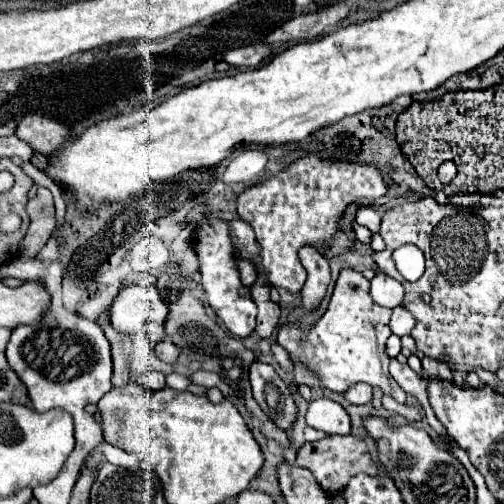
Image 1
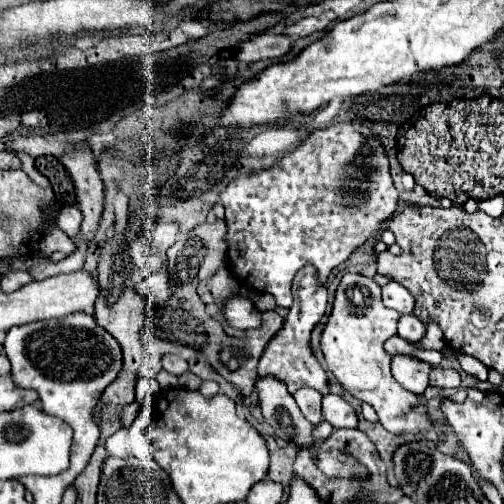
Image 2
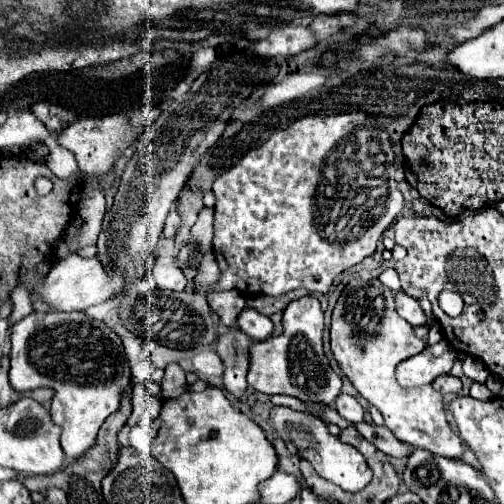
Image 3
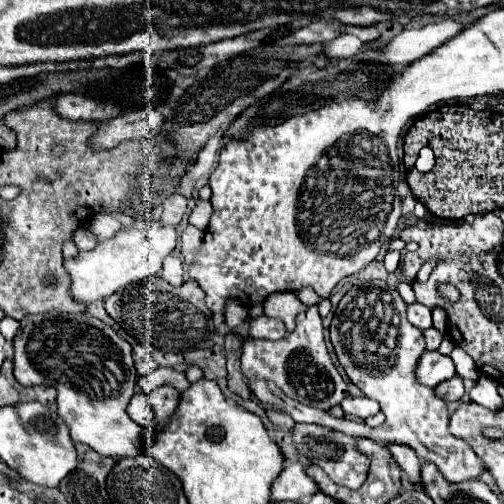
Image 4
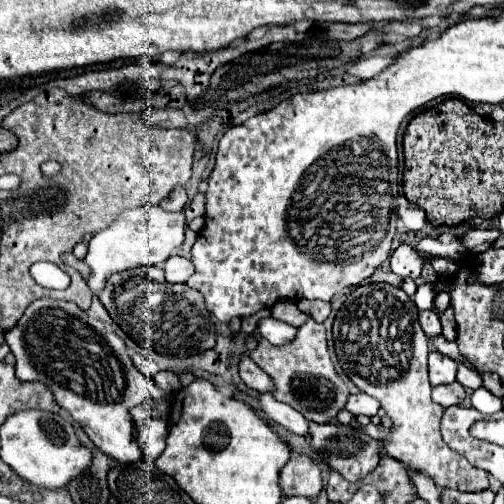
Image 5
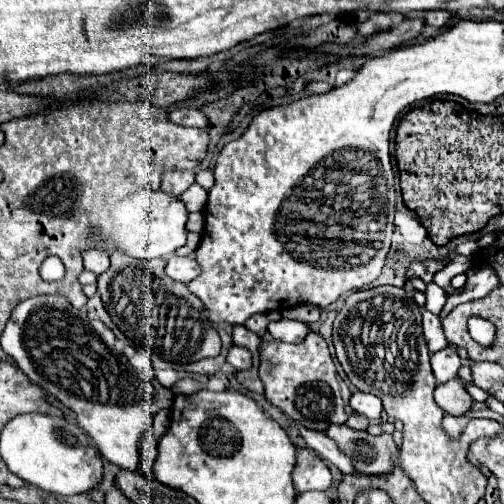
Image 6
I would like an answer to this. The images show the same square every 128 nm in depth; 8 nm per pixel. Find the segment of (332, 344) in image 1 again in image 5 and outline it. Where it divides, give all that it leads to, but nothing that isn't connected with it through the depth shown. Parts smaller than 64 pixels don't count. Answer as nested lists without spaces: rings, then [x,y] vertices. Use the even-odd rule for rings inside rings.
[[[362,284],[352,290],[342,304],[340,312],[334,318],[334,348],[340,360],[342,370],[354,384],[376,398],[380,406],[386,410],[388,418],[392,420],[392,428],[388,436],[382,440],[382,446],[388,456],[400,460],[412,470],[428,474],[440,488],[456,488],[464,492],[476,492],[488,488],[488,472],[474,468],[462,454],[454,452],[440,434],[440,420],[444,408],[430,398],[430,382],[428,382],[428,336],[418,324],[418,308],[410,300],[410,296],[390,284]],[[308,318],[298,328],[298,334],[292,342],[284,346],[272,346],[266,340],[258,340],[258,346],[248,356],[274,380],[276,390],[272,394],[276,394],[276,400],[290,404],[302,412],[304,418],[312,422],[328,422],[338,414],[338,410],[344,408],[348,388],[330,362],[324,326],[314,318]]]

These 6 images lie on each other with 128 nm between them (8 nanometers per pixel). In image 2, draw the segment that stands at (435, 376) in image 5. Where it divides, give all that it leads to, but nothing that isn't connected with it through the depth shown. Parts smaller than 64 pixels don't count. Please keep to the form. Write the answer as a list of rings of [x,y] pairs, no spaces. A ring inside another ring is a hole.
[[[394,356],[392,358],[392,374],[394,378],[410,392],[416,395],[423,395],[428,386],[428,374],[430,374],[432,366],[410,358],[410,356]]]

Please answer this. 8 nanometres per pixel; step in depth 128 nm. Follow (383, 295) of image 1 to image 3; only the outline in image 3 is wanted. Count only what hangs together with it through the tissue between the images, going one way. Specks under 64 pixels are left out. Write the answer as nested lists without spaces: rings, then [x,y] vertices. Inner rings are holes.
[[[396,292],[394,294],[394,304],[396,304],[396,312],[410,322],[412,326],[424,326],[426,324],[426,316],[418,304],[418,300],[414,300],[412,296],[408,296],[406,292]]]

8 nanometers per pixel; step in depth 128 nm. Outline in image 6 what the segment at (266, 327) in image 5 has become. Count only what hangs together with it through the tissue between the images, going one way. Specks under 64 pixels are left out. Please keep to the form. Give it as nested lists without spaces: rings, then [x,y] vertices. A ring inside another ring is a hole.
[[[280,318],[280,320],[268,324],[268,332],[272,334],[274,340],[298,344],[298,342],[304,340],[304,336],[308,334],[308,326],[306,326],[304,322],[298,322],[298,320]]]

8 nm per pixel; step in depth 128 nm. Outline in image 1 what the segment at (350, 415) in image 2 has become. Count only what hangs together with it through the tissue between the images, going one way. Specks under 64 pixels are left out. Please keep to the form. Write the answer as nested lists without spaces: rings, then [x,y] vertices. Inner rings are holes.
[[[328,398],[310,402],[306,424],[324,434],[350,434],[350,418],[346,410]]]

